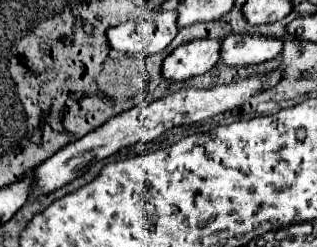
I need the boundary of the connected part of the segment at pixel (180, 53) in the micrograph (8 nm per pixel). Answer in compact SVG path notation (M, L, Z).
M195 39L183 43L163 61L163 77L185 81L207 73L219 61L219 47L221 41L215 39Z

